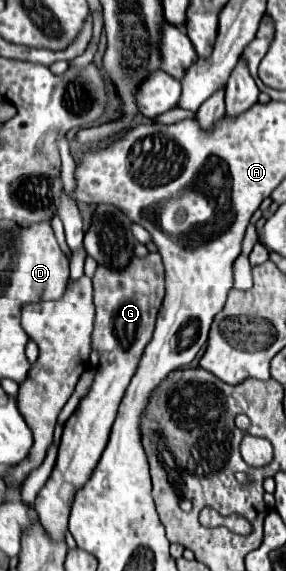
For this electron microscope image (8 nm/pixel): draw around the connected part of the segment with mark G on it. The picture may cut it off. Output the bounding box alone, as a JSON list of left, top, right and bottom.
[34,252,166,542]

